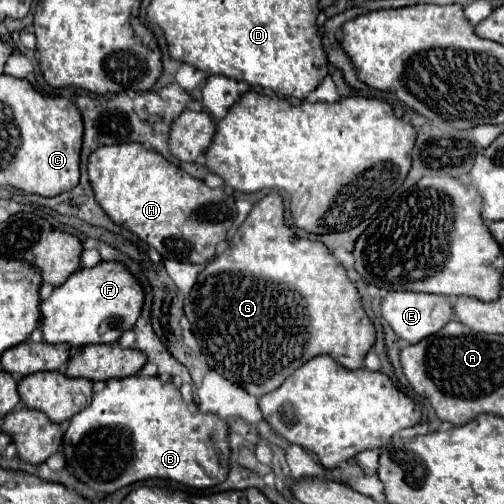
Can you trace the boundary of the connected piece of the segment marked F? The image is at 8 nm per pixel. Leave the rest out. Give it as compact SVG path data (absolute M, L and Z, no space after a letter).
M100 262L94 268L76 270L64 284L56 286L52 296L40 304L40 330L46 344L70 344L74 348L88 344L114 344L122 332L130 330L144 302L138 280L118 262Z

